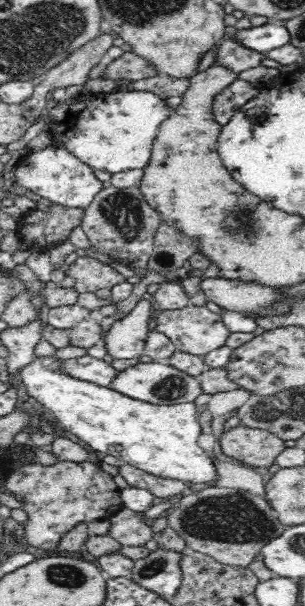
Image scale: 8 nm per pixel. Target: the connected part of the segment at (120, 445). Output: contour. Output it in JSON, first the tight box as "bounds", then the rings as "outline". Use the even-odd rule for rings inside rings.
{"bounds":[20,356,218,486],"outline":[[[57,356],[35,358],[29,365],[21,368],[20,380],[27,387],[27,395],[44,405],[51,418],[60,423],[62,429],[73,433],[77,439],[90,445],[94,451],[106,453],[121,459],[124,464],[143,470],[152,476],[179,480],[183,483],[207,484],[215,486],[218,473],[214,457],[210,457],[197,444],[201,435],[201,425],[197,418],[197,409],[193,402],[177,405],[155,405],[125,396],[109,388],[87,381],[71,378],[61,372],[60,359]]]}

